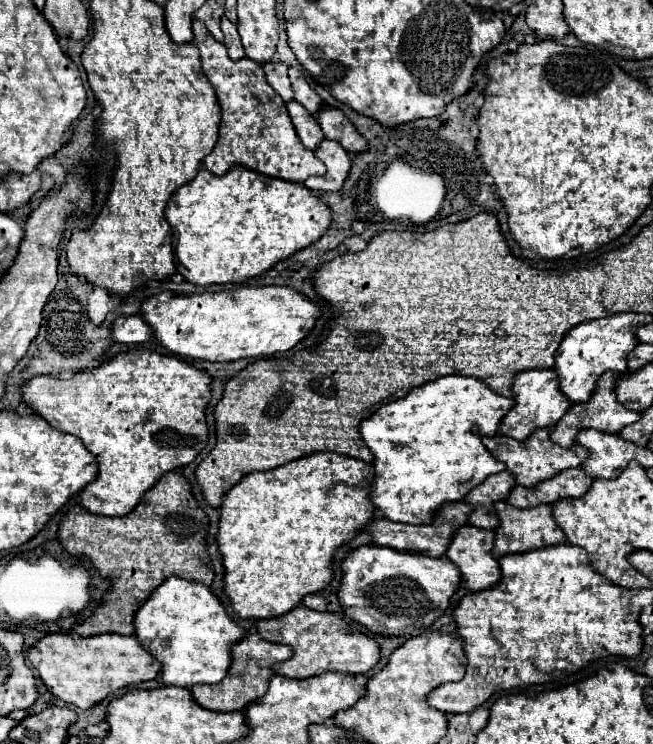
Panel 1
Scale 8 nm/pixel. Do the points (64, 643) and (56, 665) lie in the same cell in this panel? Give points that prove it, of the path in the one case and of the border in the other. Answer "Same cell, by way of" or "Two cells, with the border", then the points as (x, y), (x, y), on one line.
Same cell, by way of (59, 659)

